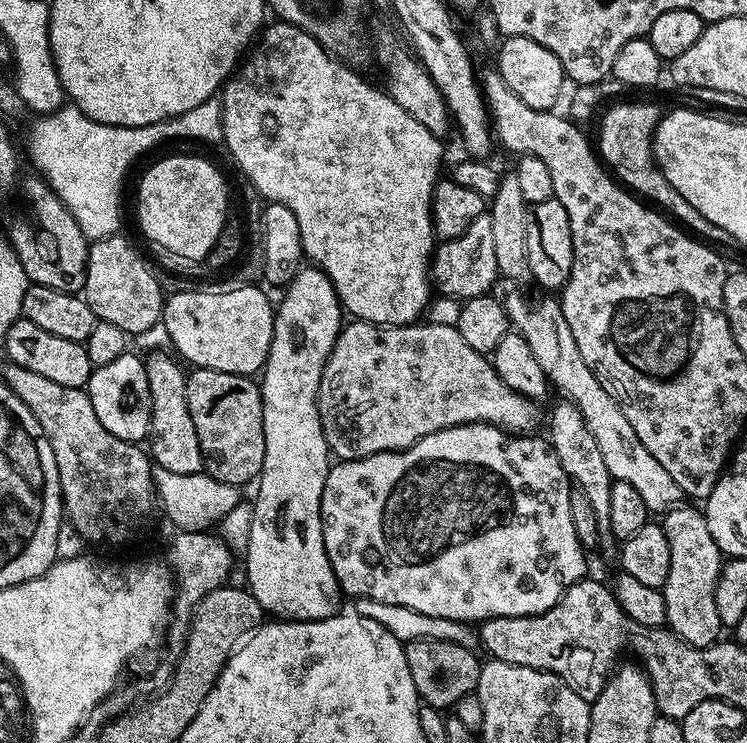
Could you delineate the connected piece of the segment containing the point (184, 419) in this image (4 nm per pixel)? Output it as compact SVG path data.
M168 350L147 353L143 361L146 366L146 382L150 382L152 417L146 440L152 443L150 459L153 465L162 470L170 470L173 474L203 472L204 455L198 442L198 430L194 430L194 418L190 418L188 413L186 372L180 369L181 361Z

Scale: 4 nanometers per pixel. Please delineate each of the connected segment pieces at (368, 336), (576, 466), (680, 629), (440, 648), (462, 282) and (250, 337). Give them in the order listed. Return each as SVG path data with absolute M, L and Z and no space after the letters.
M357 319L348 323L341 327L340 336L334 342L334 350L322 370L322 378L316 395L316 405L322 422L324 437L328 443L328 451L337 461L361 460L370 454L378 454L379 452L400 452L404 448L409 448L414 442L418 442L426 434L434 434L438 430L453 428L459 424L493 424L504 429L505 432L513 434L532 434L537 431L536 427L539 424L541 427L541 405L535 400L510 390L510 386L506 386L506 382L502 382L502 378L498 378L491 359L485 353L474 350L474 346L469 346L466 343L466 338L462 338L462 334L456 326L434 325L427 322L385 326L383 324L367 324L366 321Z
M564 398L552 408L552 417L547 417L547 435L550 437L552 449L556 452L558 462L562 470L568 476L569 481L578 489L579 495L589 499L594 514L598 517L598 526L601 533L611 533L612 523L610 522L610 490L612 489L613 478L610 470L606 470L606 462L598 450L598 442L594 442L594 434L590 434L586 426L586 418L582 416L582 410L574 406L572 401Z
M677 506L663 513L666 542L670 542L670 574L663 586L667 627L690 646L708 648L721 639L722 625L714 606L714 586L718 582L722 553L703 511L699 507Z
M409 640L404 644L404 653L410 678L414 678L416 692L427 707L448 710L464 696L475 693L482 660L473 649L441 640Z
M487 214L474 218L466 230L466 234L458 234L458 238L443 241L435 249L430 265L430 280L435 291L441 296L449 296L458 301L489 295L493 291L496 280L500 276L498 257L494 255L494 237L492 224Z
M254 284L235 287L225 292L173 292L164 301L162 323L170 334L172 348L185 361L188 359L189 365L252 376L268 361L276 313L263 287Z

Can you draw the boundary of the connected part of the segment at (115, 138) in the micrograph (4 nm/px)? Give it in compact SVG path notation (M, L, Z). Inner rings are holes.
M216 98L202 102L202 106L194 106L194 110L186 110L186 114L174 116L171 120L141 128L115 128L92 120L71 102L54 112L37 115L35 119L28 132L27 155L36 159L35 171L55 188L58 198L64 201L89 241L105 240L121 231L120 187L124 184L128 164L134 163L136 156L175 136L217 145L224 138L224 105Z

